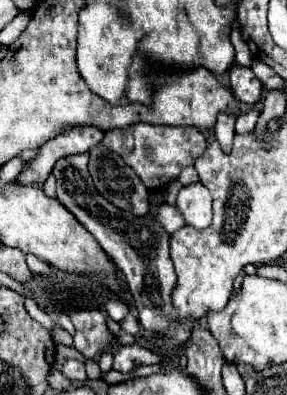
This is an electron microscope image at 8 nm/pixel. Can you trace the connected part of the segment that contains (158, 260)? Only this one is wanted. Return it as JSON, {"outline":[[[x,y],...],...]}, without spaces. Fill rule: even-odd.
{"outline":[[[74,154],[58,160],[52,174],[56,178],[56,198],[60,204],[66,206],[76,220],[80,220],[80,224],[98,240],[104,252],[126,276],[140,324],[150,332],[164,332],[170,328],[174,324],[174,320],[170,320],[170,316],[174,316],[170,294],[176,284],[174,266],[170,260],[170,234],[150,214],[134,216],[132,212],[114,208],[106,198],[102,198],[88,174],[88,154]]]}

